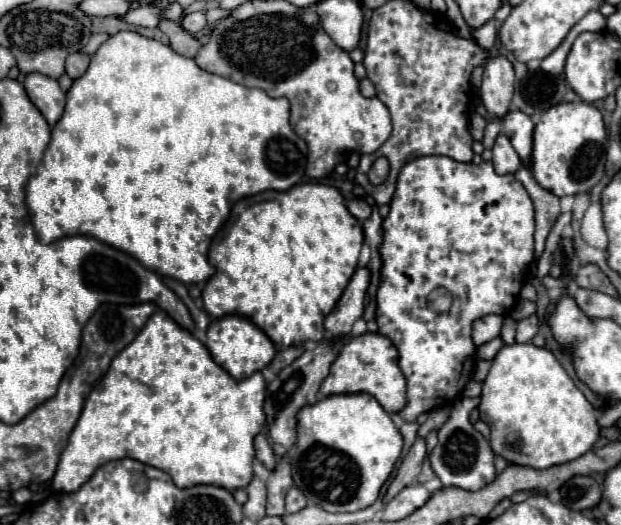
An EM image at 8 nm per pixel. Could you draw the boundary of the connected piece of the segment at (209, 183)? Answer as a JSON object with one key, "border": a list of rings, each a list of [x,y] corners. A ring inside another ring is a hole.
{"border":[[[120,31],[100,45],[100,49],[92,55],[88,71],[72,83],[70,91],[66,93],[66,111],[52,129],[52,141],[44,153],[44,163],[42,167],[36,167],[30,175],[26,187],[26,205],[32,223],[36,219],[36,235],[42,243],[52,243],[54,239],[62,239],[66,235],[88,235],[130,253],[144,267],[164,277],[172,277],[182,283],[208,281],[210,275],[214,275],[214,267],[208,263],[208,247],[214,233],[226,221],[226,215],[230,215],[230,205],[242,197],[250,197],[268,189],[286,191],[300,183],[304,175],[302,165],[306,167],[306,143],[302,143],[302,139],[292,131],[288,117],[290,105],[286,99],[274,99],[262,89],[244,87],[226,77],[212,75],[200,69],[194,59],[178,55],[170,45],[142,37],[132,31]]]}

